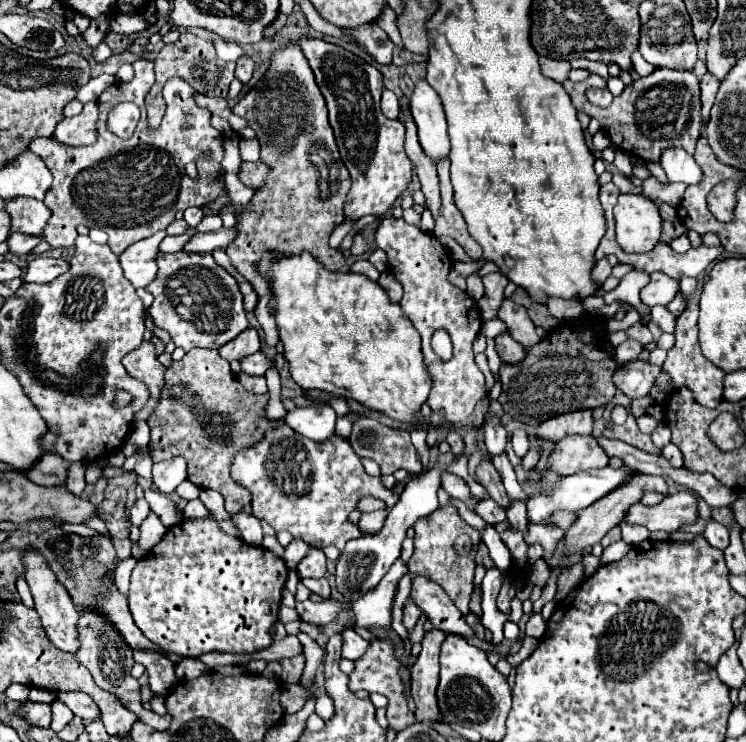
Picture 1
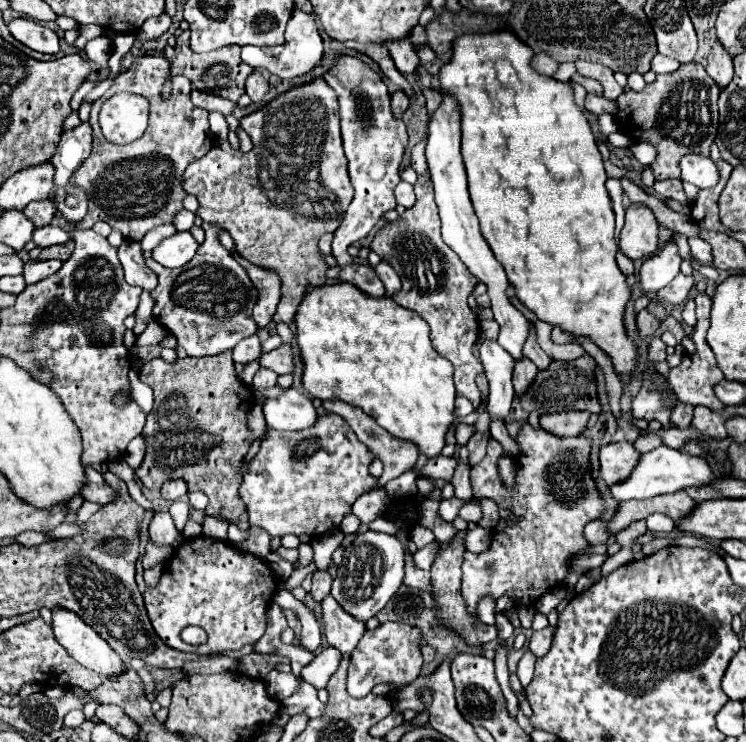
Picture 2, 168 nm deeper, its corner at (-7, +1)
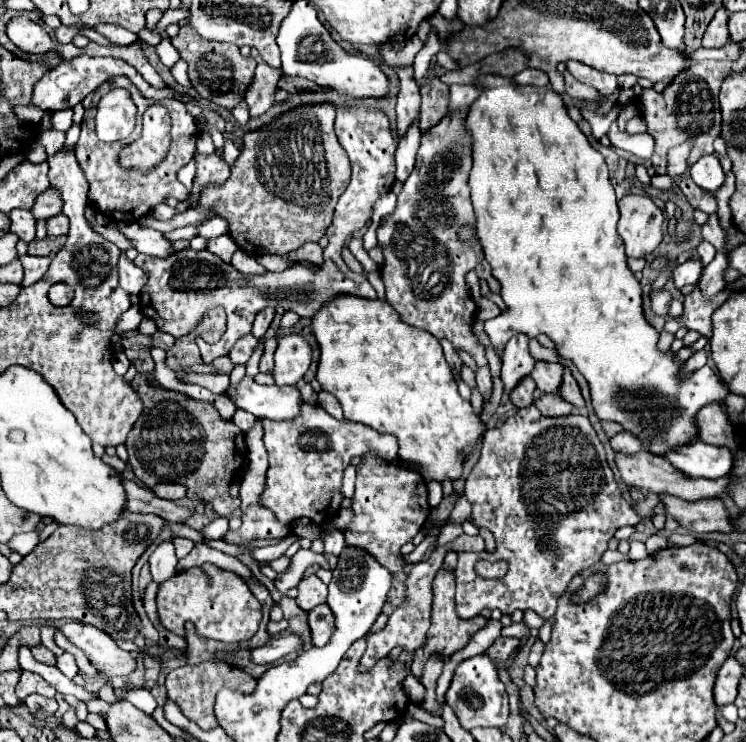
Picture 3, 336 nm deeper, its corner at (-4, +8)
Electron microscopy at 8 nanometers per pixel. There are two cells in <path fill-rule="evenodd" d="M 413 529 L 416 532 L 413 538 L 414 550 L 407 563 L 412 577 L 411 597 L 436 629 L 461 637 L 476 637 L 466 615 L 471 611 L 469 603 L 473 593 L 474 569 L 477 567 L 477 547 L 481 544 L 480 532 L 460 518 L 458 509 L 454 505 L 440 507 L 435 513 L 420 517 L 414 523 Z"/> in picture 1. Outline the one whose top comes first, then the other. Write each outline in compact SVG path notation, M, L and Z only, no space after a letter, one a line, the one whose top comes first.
M454 505L440 507L435 513L420 517L413 529L416 532L413 538L414 550L407 563L410 576L423 575L440 584L461 614L467 615L471 611L469 603L473 593L474 569L477 567L477 547L481 544L480 532L460 518Z
M423 575L411 580L411 597L436 629L461 637L476 637L476 633L469 625L468 617L461 614L460 609L452 599L449 599L440 584Z

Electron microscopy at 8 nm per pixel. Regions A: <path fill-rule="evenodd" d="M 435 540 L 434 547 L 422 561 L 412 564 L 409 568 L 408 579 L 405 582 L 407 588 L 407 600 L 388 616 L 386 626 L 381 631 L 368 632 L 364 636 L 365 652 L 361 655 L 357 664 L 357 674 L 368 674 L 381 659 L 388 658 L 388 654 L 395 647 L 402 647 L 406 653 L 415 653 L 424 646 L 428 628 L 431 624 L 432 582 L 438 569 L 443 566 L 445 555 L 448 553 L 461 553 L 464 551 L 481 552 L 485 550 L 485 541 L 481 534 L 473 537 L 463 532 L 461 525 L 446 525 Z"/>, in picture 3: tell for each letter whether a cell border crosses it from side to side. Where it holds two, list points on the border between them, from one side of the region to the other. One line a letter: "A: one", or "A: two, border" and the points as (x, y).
A: two, border (462, 531), (450, 542), (434, 547)

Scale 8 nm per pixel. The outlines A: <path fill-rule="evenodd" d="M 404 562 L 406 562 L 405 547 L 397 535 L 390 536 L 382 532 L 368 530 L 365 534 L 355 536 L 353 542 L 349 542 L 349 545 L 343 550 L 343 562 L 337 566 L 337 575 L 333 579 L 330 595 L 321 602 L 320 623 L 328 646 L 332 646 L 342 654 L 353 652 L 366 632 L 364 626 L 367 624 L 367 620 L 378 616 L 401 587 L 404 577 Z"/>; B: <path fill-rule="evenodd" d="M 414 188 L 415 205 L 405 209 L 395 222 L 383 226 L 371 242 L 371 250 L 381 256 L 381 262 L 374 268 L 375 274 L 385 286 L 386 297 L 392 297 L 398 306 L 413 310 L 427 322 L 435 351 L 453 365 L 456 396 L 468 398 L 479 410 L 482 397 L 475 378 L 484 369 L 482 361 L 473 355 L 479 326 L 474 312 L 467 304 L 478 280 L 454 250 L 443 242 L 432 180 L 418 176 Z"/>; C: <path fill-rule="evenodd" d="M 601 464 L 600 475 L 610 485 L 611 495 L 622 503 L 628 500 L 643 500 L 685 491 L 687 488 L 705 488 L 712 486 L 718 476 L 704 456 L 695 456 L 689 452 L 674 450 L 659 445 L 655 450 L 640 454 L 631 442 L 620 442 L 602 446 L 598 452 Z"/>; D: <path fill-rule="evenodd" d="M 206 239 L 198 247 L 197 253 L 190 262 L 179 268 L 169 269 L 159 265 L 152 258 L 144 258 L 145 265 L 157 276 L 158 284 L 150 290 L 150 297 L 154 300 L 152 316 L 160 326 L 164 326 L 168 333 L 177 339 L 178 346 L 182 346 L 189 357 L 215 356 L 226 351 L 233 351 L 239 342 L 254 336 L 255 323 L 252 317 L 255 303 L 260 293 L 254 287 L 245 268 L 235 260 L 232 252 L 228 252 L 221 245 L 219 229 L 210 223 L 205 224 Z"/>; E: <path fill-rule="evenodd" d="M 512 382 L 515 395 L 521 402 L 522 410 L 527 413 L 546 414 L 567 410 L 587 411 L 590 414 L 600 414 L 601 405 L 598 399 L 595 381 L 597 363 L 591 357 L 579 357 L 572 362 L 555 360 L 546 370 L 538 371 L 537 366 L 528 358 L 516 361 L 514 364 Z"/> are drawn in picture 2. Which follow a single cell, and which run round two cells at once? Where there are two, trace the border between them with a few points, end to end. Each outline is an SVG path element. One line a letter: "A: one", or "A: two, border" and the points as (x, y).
A: two, border (330, 595), (348, 613), (364, 625)
B: two, border (381, 260), (386, 261), (400, 279), (400, 288), (391, 296)
C: two, border (642, 454), (628, 477), (621, 481), (613, 482), (610, 485)
D: one
E: two, border (538, 371), (534, 380), (519, 397)

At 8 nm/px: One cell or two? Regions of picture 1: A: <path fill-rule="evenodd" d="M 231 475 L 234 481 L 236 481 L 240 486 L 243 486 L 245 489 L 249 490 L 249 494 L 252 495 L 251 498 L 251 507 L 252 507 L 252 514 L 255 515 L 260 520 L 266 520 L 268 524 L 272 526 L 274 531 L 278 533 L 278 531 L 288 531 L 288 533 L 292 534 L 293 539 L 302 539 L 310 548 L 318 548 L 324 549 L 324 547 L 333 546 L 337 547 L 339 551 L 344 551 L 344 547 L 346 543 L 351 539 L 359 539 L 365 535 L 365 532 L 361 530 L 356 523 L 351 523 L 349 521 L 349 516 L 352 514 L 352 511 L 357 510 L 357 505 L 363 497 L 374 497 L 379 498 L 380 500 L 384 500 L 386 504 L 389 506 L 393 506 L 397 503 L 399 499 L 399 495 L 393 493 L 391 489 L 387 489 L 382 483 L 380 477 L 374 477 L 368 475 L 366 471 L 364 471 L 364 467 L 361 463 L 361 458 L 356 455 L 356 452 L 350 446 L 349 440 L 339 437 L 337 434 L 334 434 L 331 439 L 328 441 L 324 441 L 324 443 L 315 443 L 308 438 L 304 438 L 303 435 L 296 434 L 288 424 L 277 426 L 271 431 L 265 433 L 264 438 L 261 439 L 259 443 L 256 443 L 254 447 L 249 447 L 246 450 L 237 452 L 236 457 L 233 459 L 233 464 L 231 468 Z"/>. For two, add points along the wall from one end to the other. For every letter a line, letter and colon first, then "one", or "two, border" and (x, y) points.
A: one

